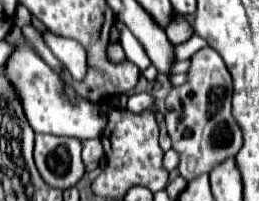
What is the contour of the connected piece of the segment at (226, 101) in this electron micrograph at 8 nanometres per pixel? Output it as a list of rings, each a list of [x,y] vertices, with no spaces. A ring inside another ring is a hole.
[[[206,46],[196,56],[192,56],[192,66],[188,70],[188,82],[184,86],[174,86],[166,98],[166,128],[172,138],[172,148],[180,152],[180,164],[178,170],[186,180],[192,180],[194,176],[208,174],[212,170],[212,164],[224,160],[226,156],[236,156],[242,148],[242,130],[238,122],[232,116],[232,78],[230,72],[220,58],[220,54]]]

